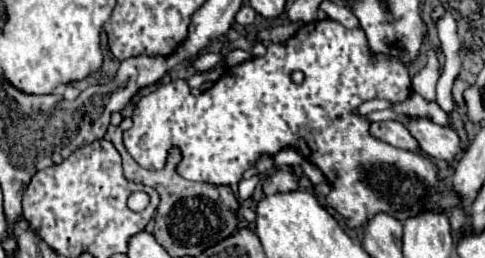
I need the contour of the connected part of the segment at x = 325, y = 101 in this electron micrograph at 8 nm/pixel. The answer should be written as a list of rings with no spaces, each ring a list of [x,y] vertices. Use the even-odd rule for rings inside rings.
[[[316,20],[304,24],[290,40],[282,44],[270,44],[262,58],[252,58],[238,66],[232,66],[224,76],[214,82],[208,90],[194,96],[186,80],[172,80],[160,84],[154,92],[142,96],[134,108],[134,126],[124,132],[124,146],[130,156],[148,170],[162,170],[166,164],[166,150],[178,146],[182,150],[182,162],[176,172],[194,182],[236,186],[242,174],[252,168],[260,154],[274,156],[282,148],[294,148],[298,152],[310,152],[306,158],[316,164],[332,184],[332,192],[326,196],[328,204],[344,216],[348,226],[362,226],[378,212],[392,214],[398,220],[418,214],[420,210],[446,210],[454,230],[466,226],[466,212],[460,204],[458,194],[444,180],[436,176],[434,164],[414,152],[394,148],[370,136],[368,122],[354,114],[356,106],[372,98],[386,98],[392,102],[408,98],[412,92],[410,74],[398,60],[384,56],[370,58],[366,36],[360,28],[348,30],[334,20]],[[292,72],[304,72],[304,82],[294,84]]]

